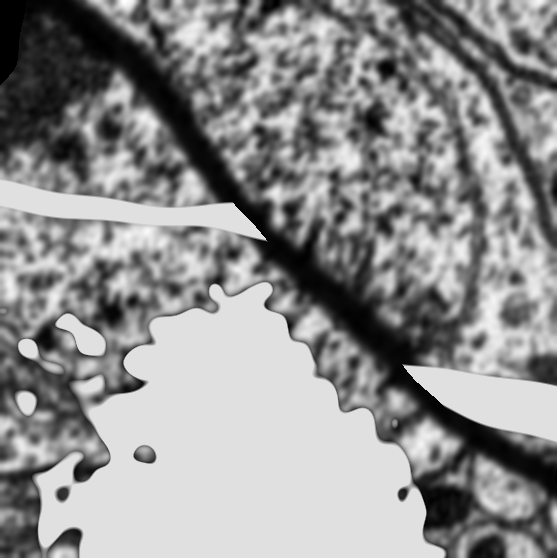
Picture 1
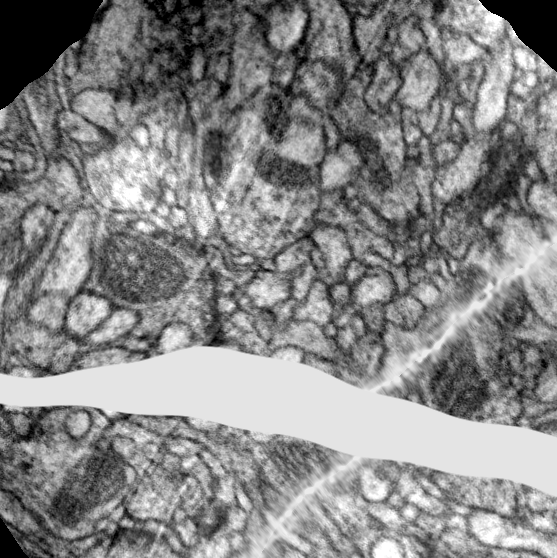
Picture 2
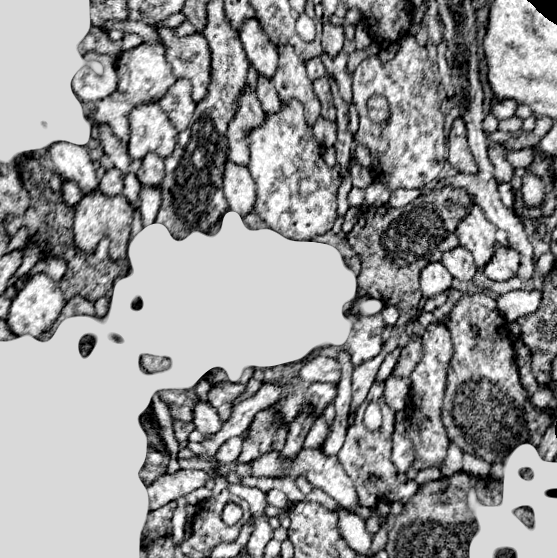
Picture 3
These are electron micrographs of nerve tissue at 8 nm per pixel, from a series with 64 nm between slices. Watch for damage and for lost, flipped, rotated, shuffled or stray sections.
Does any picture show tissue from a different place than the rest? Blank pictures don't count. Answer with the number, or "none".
1

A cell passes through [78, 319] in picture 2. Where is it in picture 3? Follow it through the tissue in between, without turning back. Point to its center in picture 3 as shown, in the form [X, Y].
[459, 263]

